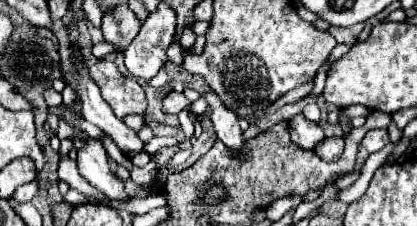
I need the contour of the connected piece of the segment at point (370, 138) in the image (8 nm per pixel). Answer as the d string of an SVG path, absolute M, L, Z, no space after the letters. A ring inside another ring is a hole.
M373 129L365 135L363 139L363 145L369 153L375 153L375 151L381 151L385 145L389 143L389 133L387 129Z

